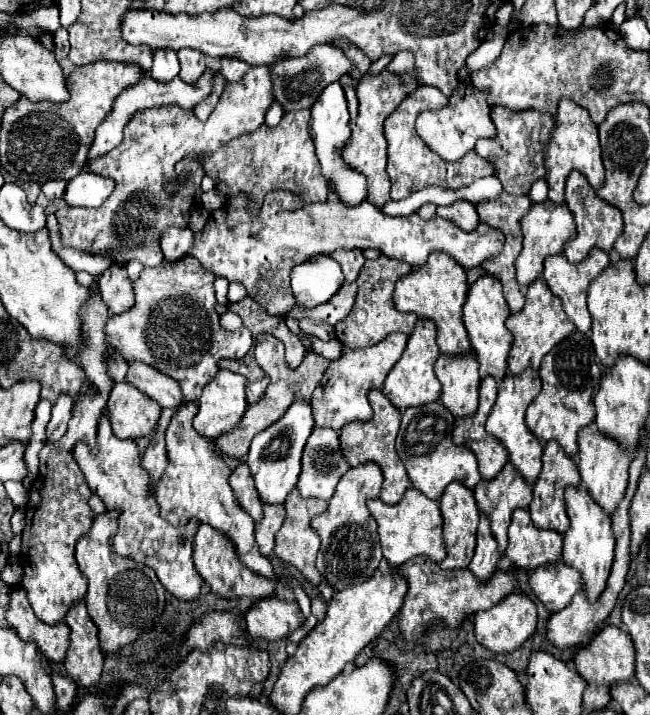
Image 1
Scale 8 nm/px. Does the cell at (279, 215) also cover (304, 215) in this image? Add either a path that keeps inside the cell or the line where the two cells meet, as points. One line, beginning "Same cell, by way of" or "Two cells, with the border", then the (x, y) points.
Same cell, by way of (292, 217)

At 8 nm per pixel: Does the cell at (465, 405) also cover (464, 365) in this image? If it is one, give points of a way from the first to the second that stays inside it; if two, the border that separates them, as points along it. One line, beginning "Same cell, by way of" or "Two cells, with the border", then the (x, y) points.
Same cell, by way of (460, 374)

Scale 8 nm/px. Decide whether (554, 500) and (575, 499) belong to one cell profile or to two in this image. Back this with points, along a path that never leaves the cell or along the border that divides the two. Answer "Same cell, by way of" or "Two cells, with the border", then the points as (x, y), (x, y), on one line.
Two cells, with the border (563, 535), (570, 528), (570, 518), (568, 517), (568, 512), (566, 511), (566, 489), (569, 489), (570, 487), (577, 487), (581, 484)

